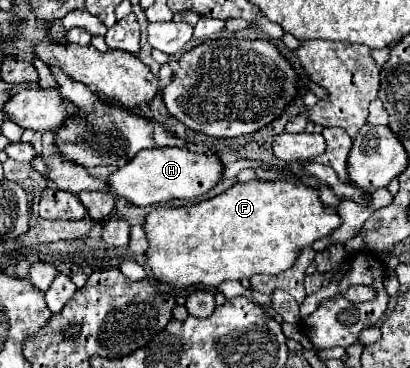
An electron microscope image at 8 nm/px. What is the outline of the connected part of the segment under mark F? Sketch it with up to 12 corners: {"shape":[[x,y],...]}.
{"shape":[[235,183],[157,207],[147,263],[171,287],[283,273],[341,227],[317,189]]}

